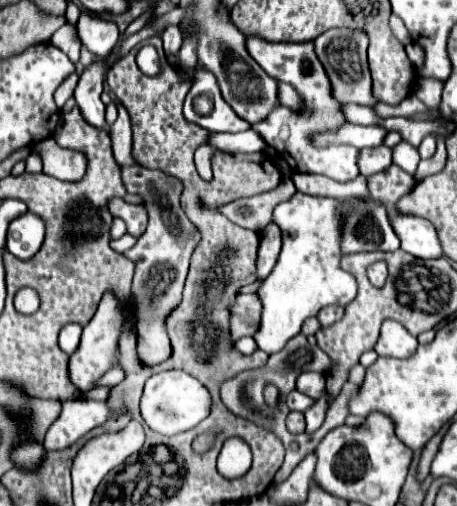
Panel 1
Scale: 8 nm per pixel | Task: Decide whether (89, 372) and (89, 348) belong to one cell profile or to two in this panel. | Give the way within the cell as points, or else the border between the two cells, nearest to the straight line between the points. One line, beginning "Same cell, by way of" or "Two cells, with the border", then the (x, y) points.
Same cell, by way of (89, 367)

